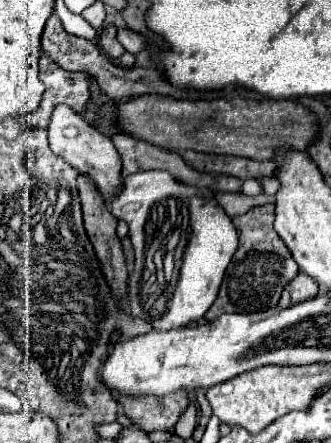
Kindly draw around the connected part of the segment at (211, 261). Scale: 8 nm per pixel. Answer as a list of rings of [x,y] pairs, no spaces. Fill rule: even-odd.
[[[148,170],[148,172],[136,172],[134,176],[126,176],[120,192],[112,198],[112,214],[120,220],[124,220],[128,224],[128,238],[134,246],[134,268],[130,270],[128,274],[128,308],[130,308],[130,316],[132,318],[142,318],[146,322],[152,324],[154,330],[178,330],[178,328],[186,328],[190,322],[198,322],[206,312],[208,308],[214,304],[216,296],[218,296],[218,288],[222,284],[222,278],[224,278],[224,272],[226,272],[226,266],[230,264],[232,260],[232,254],[236,252],[236,246],[238,246],[238,234],[232,226],[232,220],[224,214],[224,210],[216,204],[216,200],[212,200],[212,192],[210,190],[200,190],[200,188],[188,188],[188,186],[182,186],[178,180],[174,180],[168,172],[164,170]]]

